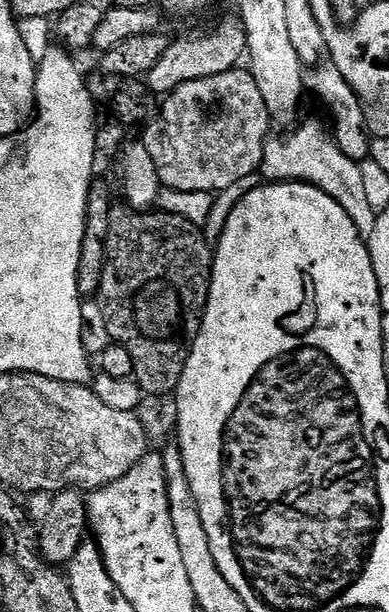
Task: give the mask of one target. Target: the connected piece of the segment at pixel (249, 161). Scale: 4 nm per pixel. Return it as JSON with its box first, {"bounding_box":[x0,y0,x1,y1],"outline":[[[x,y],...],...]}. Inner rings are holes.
{"bounding_box":[144,69,272,193],"outline":[[[235,69],[228,73],[216,73],[216,77],[188,81],[171,91],[161,103],[162,112],[158,116],[155,114],[145,124],[144,142],[148,153],[152,153],[152,163],[156,165],[163,188],[219,193],[244,182],[249,175],[259,174],[264,149],[271,134],[272,116],[249,70]]]}

